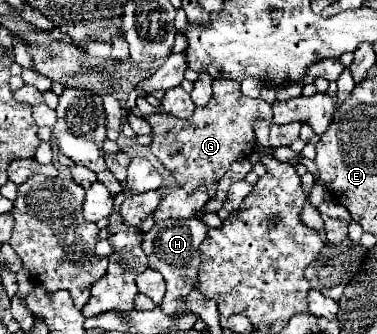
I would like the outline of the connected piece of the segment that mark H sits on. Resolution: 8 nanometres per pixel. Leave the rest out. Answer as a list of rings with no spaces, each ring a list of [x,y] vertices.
[[[185,218],[185,220],[161,220],[155,222],[149,232],[143,234],[143,252],[147,254],[149,268],[163,274],[167,292],[159,308],[167,316],[177,316],[181,312],[189,312],[185,306],[185,296],[193,292],[199,284],[199,268],[201,268],[201,250],[199,244],[205,238],[209,226],[199,218]]]

